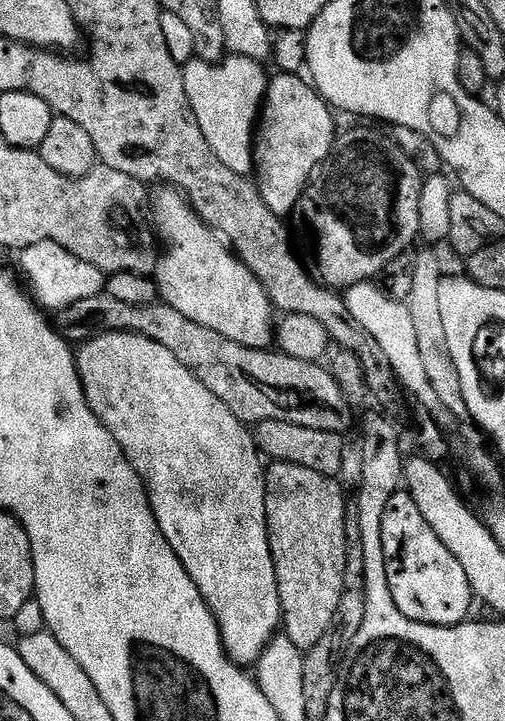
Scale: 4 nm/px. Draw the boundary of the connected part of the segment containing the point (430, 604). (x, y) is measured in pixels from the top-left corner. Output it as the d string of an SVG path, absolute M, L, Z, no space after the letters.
M406 490L396 492L390 502L386 502L386 514L382 514L382 546L386 554L386 578L390 582L390 594L394 594L394 602L406 618L417 620L423 624L436 624L440 628L451 628L454 624L463 624L472 600L472 587L466 578L466 570L458 566L458 558L442 546L438 534L430 530L426 518L418 506L414 506L414 498Z

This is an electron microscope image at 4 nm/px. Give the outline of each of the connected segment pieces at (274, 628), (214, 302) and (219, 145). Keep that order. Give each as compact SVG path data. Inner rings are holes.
M111 332L83 341L76 352L76 369L80 375L82 390L86 394L86 402L90 410L94 410L96 417L106 426L106 430L114 437L116 445L122 450L122 454L128 459L132 469L136 471L148 494L148 504L156 516L166 542L170 542L186 574L190 574L194 586L198 586L206 606L212 611L226 654L238 665L255 665L260 655L264 653L264 647L272 641L273 636L277 635L282 624L282 613L278 598L278 580L274 574L274 558L268 537L262 464L260 468L262 457L260 451L256 449L256 437L250 431L249 425L240 421L230 410L230 406L222 402L222 398L214 398L214 394L210 394L210 390L206 390L206 386L202 386L202 382L198 382L198 378L194 378L194 374L190 374L190 370L186 370L186 366L182 366L182 362L178 362L178 358L170 354L170 350L166 350L166 346L158 346L158 342L150 342L150 338L142 338L129 332Z
M156 186L150 192L150 206L154 211L154 228L158 240L168 249L159 253L154 269L156 291L159 299L170 305L178 314L186 314L198 326L206 326L206 330L214 330L214 334L222 334L222 338L230 338L230 342L238 342L247 348L271 349L274 344L274 309L264 287L254 278L254 274L240 261L240 257L228 247L221 237L212 231L210 225L203 220L183 192L171 186Z
M231 54L216 64L193 58L183 65L186 98L190 98L194 118L198 118L198 126L202 126L206 142L210 142L210 150L218 154L222 166L243 177L254 168L254 133L264 97L268 95L270 76L264 73L264 67L259 60Z

